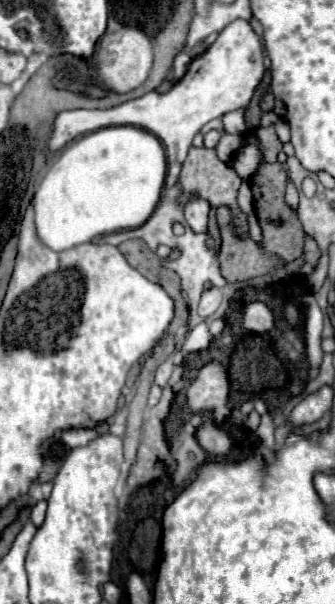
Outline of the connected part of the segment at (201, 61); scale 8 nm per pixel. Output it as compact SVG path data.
M234 20L230 22L216 38L214 44L208 46L208 50L200 56L196 56L186 72L186 76L166 94L148 92L142 98L124 102L120 106L114 106L110 110L66 110L60 112L54 120L54 132L48 142L50 150L60 150L70 140L96 132L106 126L120 126L120 124L132 124L150 130L160 138L160 142L166 148L166 160L168 160L168 172L166 172L166 188L172 188L178 180L180 166L188 154L188 148L192 146L194 136L202 130L202 126L214 118L220 118L226 112L240 110L248 106L256 86L260 84L264 76L264 64L262 64L262 46L260 38L254 34L248 20Z

